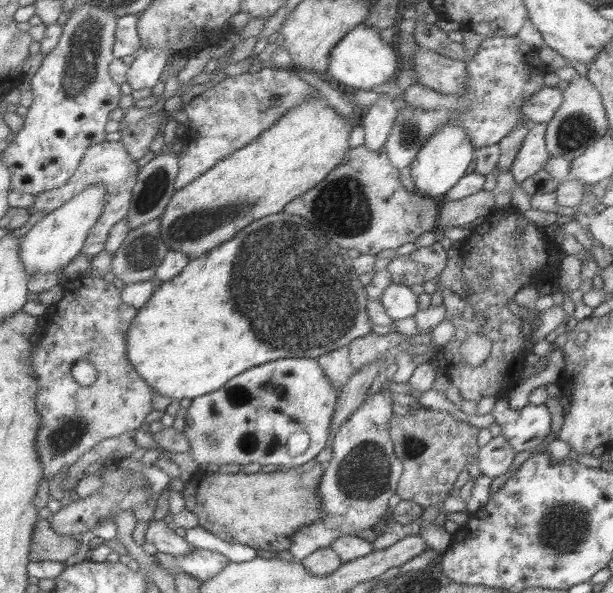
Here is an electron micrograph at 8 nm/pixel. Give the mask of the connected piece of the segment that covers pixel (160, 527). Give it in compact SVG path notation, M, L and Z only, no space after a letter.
M152 520L147 529L146 541L152 543L158 551L170 555L192 553L196 547L186 541L182 531L166 525L164 521Z

